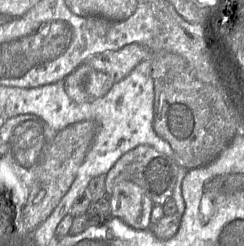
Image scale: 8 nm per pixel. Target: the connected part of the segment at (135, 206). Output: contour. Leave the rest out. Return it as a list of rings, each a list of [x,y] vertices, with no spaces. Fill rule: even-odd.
[[[131,181],[118,183],[112,191],[109,201],[112,216],[137,230],[150,228],[154,203],[145,190],[136,183]]]

